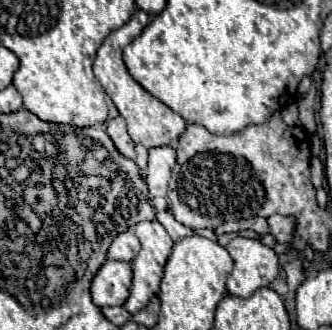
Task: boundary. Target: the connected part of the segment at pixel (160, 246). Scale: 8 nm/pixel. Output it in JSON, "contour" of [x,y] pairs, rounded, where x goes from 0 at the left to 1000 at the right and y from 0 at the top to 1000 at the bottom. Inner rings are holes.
{"contour":[[[431,670],[401,688],[401,706],[425,730],[425,761],[401,785],[401,870],[377,918],[389,948],[413,948],[443,930],[449,906],[479,888],[491,809],[515,767],[521,730],[485,676]]]}

